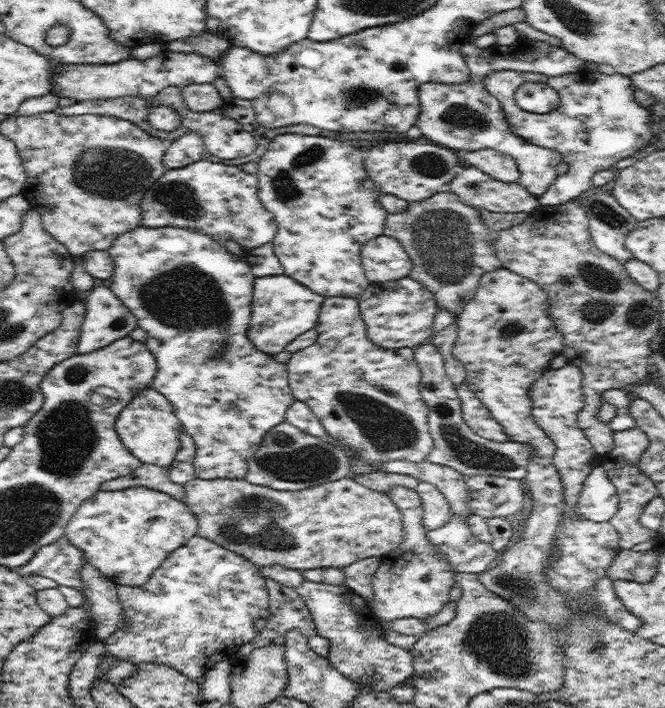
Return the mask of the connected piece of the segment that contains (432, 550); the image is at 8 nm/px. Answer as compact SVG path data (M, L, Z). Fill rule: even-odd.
M397 486L391 488L387 495L402 511L404 536L394 550L381 556L378 570L373 574L372 613L381 621L408 617L424 620L438 614L450 602L450 589L454 587L456 572L445 554L428 540L426 528L422 526L422 501L416 490Z

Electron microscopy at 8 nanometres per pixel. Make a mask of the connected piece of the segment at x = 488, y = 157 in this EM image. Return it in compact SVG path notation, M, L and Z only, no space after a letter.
M494 149L468 150L462 157L462 165L472 165L502 182L516 182L520 171L515 158Z

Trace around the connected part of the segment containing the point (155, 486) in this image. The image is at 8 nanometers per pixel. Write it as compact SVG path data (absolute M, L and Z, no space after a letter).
M142 463L134 472L127 474L127 476L104 482L100 488L101 491L108 492L144 486L145 488L164 492L172 496L172 498L184 502L186 492L183 486L174 484L174 482L171 482L169 479L169 470L166 469L166 467Z

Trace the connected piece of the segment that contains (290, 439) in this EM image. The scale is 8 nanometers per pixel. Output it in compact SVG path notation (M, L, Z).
M284 421L267 431L260 449L248 459L245 480L273 490L300 491L349 477L352 470L350 457L340 447Z

